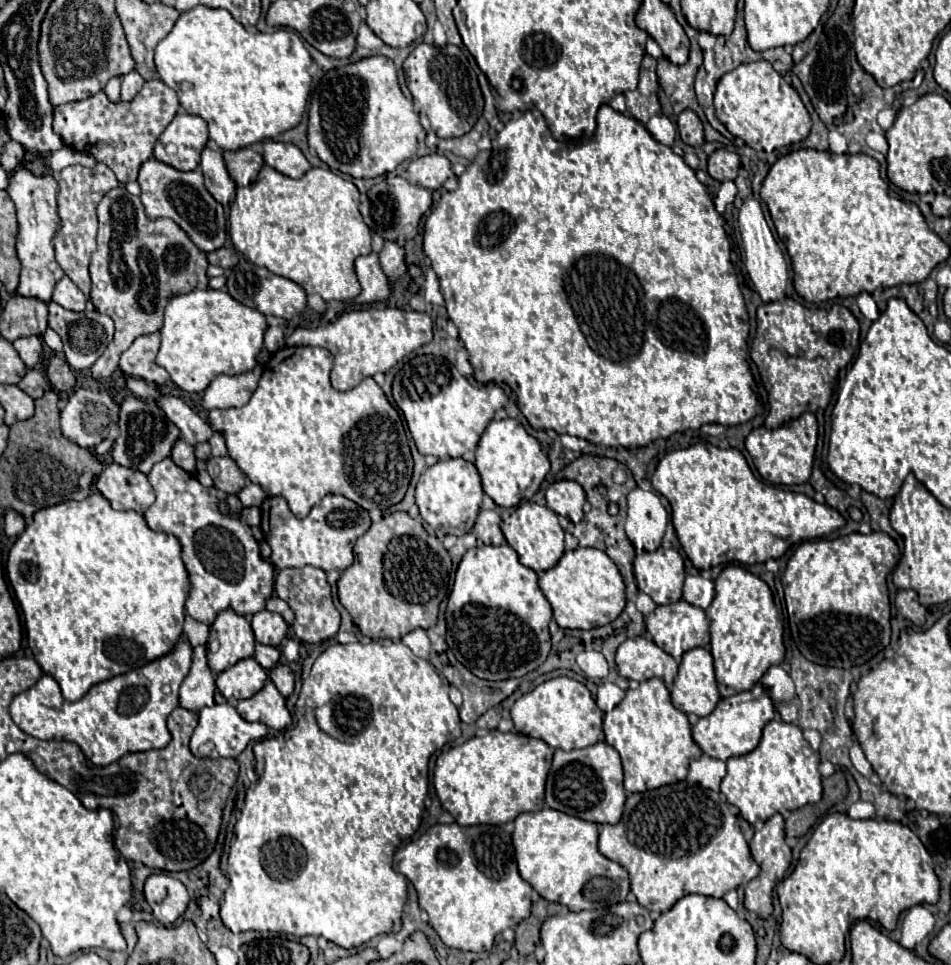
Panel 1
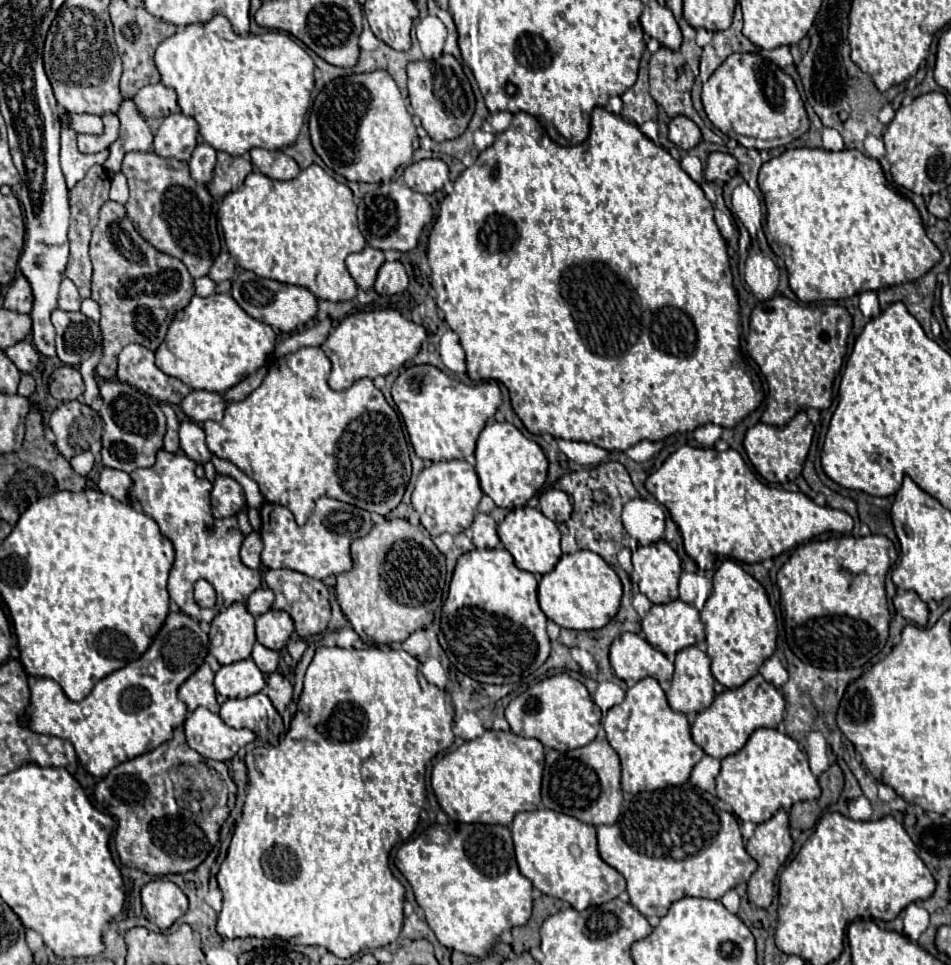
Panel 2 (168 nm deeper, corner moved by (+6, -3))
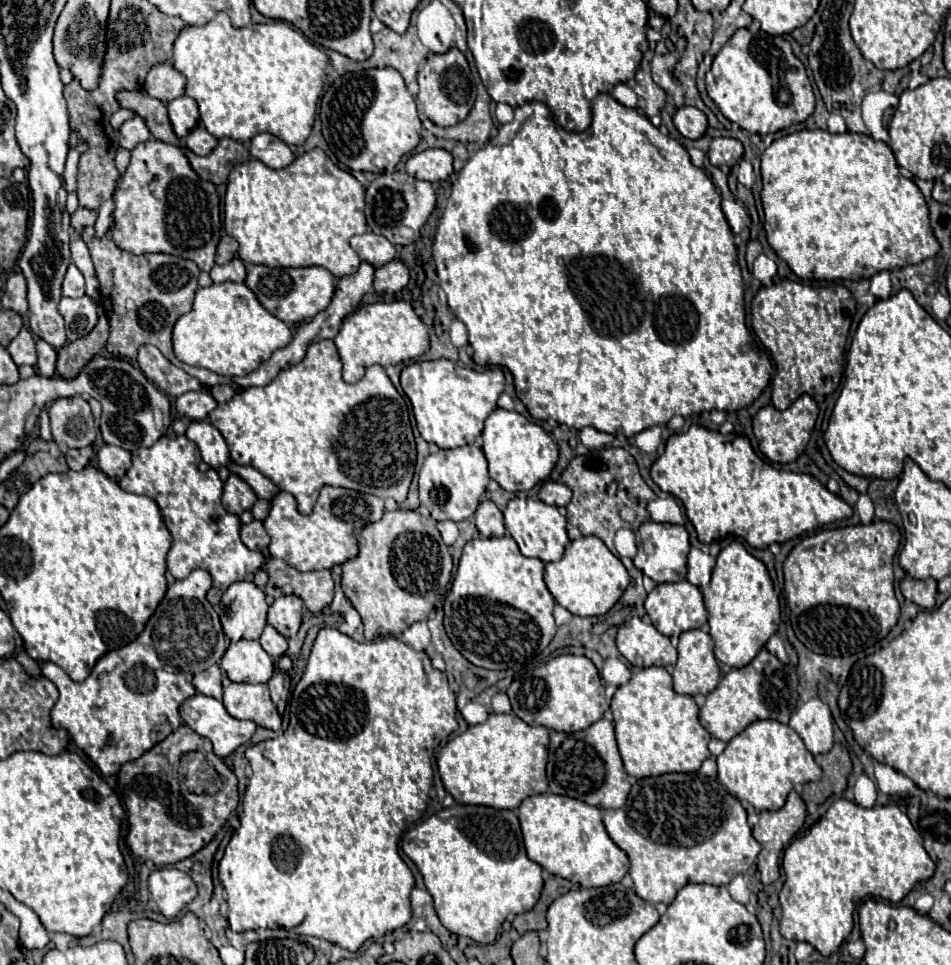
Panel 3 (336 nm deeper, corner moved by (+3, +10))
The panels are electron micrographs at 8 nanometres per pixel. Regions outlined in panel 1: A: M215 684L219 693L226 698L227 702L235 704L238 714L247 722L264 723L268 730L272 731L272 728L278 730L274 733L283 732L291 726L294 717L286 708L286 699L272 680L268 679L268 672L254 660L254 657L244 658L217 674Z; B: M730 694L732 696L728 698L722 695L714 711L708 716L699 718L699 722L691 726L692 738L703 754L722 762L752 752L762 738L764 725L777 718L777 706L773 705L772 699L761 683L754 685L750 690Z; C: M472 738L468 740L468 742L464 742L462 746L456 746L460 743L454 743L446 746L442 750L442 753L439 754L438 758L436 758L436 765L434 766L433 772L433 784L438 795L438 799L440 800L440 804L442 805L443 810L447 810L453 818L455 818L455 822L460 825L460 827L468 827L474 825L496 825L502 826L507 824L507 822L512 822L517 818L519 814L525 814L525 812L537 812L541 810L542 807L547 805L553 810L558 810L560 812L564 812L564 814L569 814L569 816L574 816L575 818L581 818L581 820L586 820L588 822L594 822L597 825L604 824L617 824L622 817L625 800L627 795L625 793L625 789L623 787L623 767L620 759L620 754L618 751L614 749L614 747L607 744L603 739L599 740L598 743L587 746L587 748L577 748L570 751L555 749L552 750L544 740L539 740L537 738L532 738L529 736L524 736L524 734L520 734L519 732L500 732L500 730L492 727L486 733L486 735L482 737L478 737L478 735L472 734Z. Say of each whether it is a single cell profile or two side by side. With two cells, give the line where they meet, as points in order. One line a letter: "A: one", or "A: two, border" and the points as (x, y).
A: two, border (267, 678), (255, 693), (250, 697), (240, 699), (235, 704)
B: one
C: two, border (552, 750), (550, 768), (544, 785), (545, 804)

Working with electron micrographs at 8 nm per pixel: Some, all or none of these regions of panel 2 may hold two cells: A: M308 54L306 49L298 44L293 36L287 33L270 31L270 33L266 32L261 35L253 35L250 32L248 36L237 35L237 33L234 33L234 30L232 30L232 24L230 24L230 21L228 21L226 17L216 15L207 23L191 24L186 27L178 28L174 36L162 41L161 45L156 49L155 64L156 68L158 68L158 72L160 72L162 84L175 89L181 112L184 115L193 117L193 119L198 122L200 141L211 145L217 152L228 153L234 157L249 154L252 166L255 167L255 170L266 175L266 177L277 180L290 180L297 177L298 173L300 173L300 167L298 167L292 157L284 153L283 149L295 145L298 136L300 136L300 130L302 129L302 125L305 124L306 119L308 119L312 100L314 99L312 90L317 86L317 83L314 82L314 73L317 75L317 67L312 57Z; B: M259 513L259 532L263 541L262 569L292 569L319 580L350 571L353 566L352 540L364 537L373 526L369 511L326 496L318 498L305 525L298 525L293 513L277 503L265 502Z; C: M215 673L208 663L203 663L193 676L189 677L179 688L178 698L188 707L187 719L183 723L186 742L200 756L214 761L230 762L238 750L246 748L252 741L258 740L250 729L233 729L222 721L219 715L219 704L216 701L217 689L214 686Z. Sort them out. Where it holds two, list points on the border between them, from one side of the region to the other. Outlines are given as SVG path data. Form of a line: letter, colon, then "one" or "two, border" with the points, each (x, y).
A: two, border (282, 150), (254, 147), (249, 153)
B: one
C: two, border (189, 712), (197, 706), (205, 706), (218, 714)

